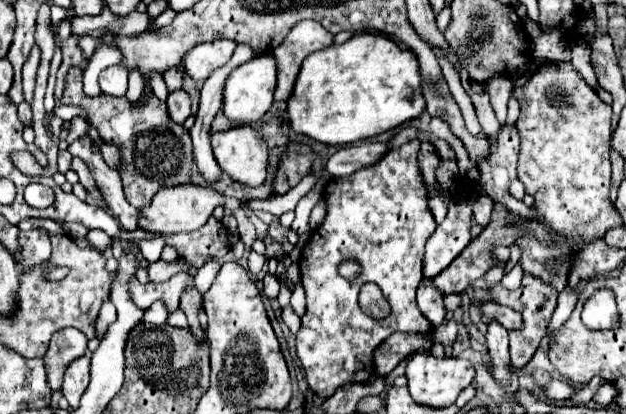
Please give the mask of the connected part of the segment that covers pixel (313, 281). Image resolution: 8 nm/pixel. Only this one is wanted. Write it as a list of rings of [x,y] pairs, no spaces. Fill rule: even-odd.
[[[413,139],[405,145],[391,147],[387,155],[365,169],[359,169],[353,175],[347,177],[333,177],[325,189],[323,199],[327,203],[327,217],[321,227],[313,231],[313,237],[309,239],[307,247],[301,253],[299,269],[301,269],[301,283],[307,293],[307,311],[301,317],[301,329],[297,333],[297,357],[301,361],[301,367],[305,369],[309,389],[317,397],[331,397],[337,389],[353,383],[367,383],[375,371],[373,371],[373,355],[375,349],[395,331],[405,333],[423,333],[431,329],[431,323],[421,315],[417,303],[415,303],[415,291],[423,279],[423,267],[421,259],[425,253],[425,243],[435,231],[437,223],[429,211],[427,205],[427,189],[421,179],[421,171],[417,165],[417,151],[421,141]],[[343,259],[357,259],[361,263],[361,275],[353,281],[343,279],[337,273],[337,265]],[[363,283],[377,283],[391,303],[391,315],[377,321],[373,317],[367,317],[357,303],[359,289]]]

